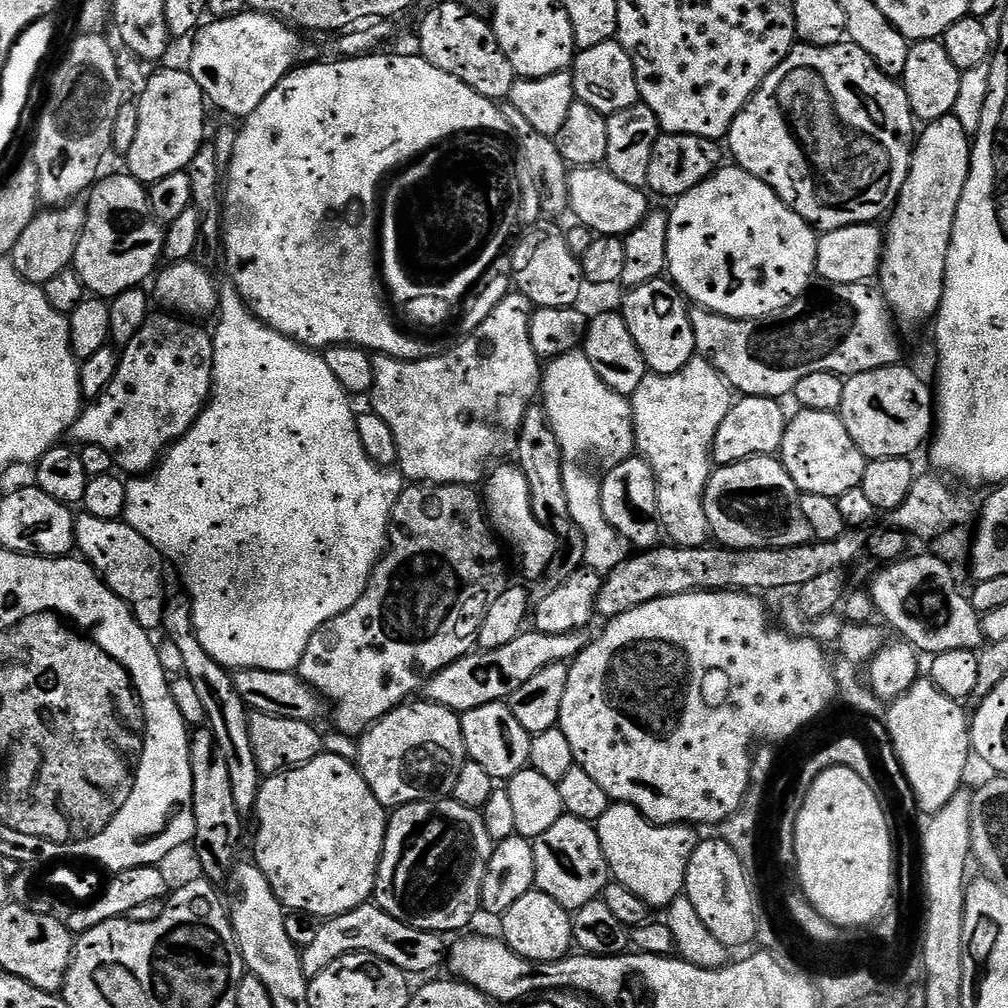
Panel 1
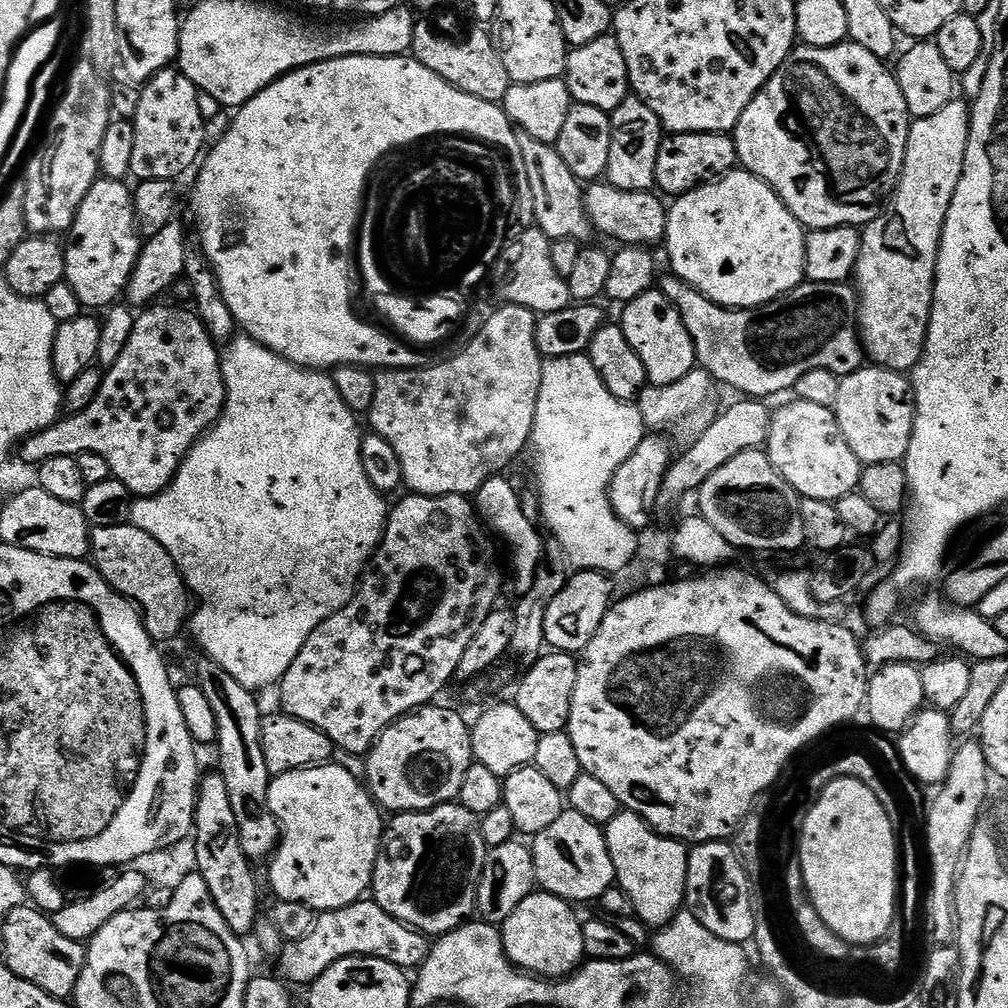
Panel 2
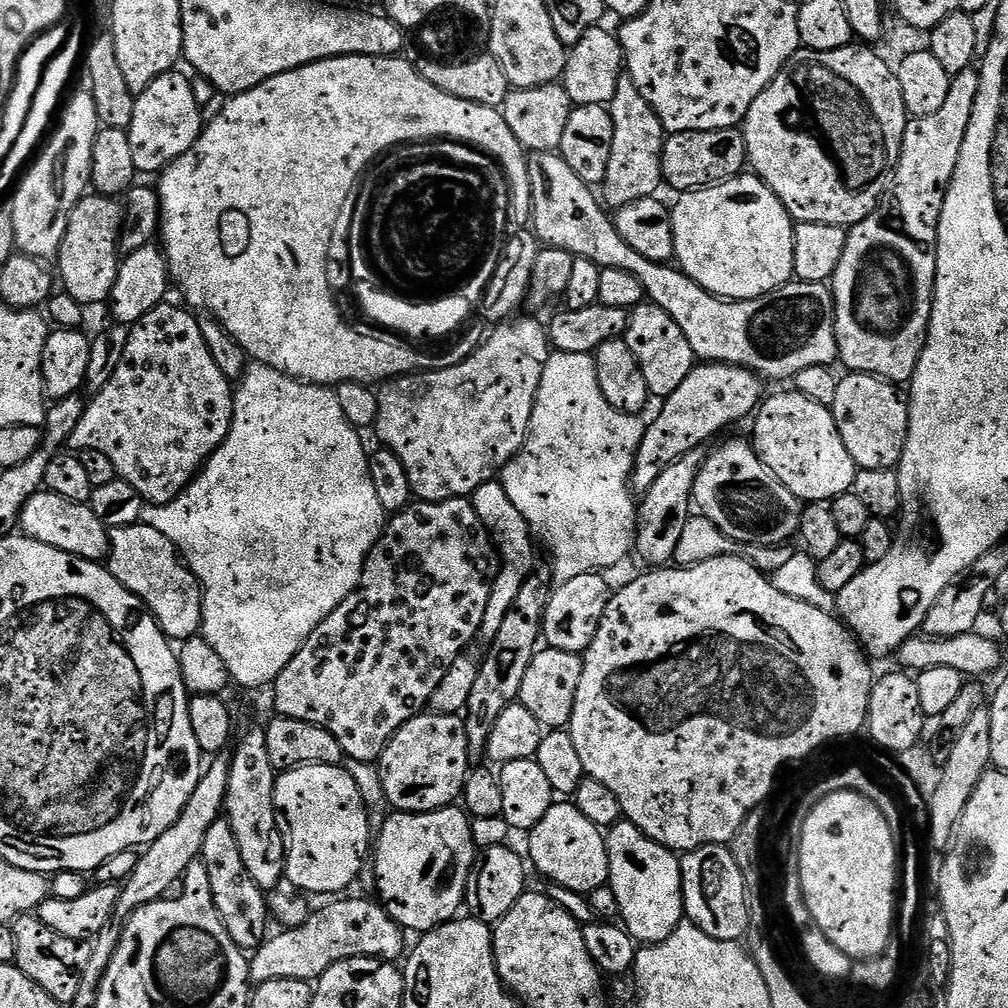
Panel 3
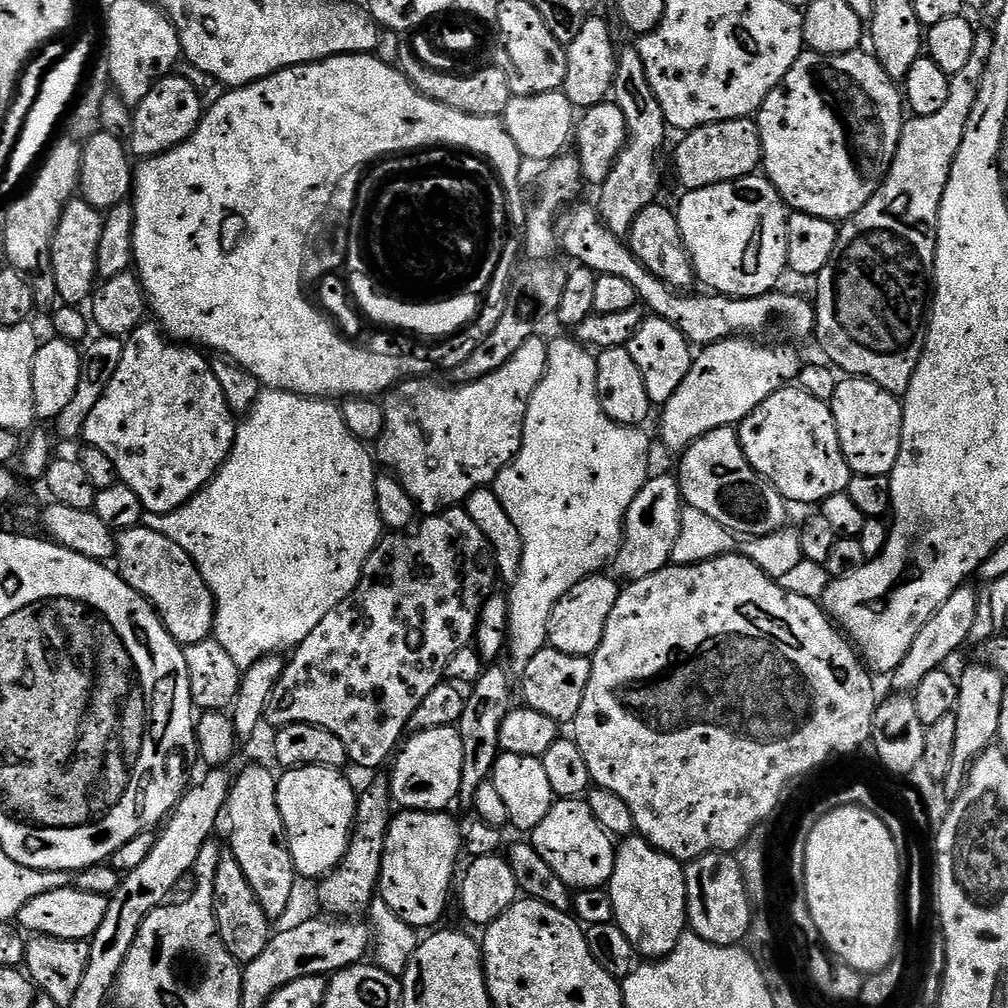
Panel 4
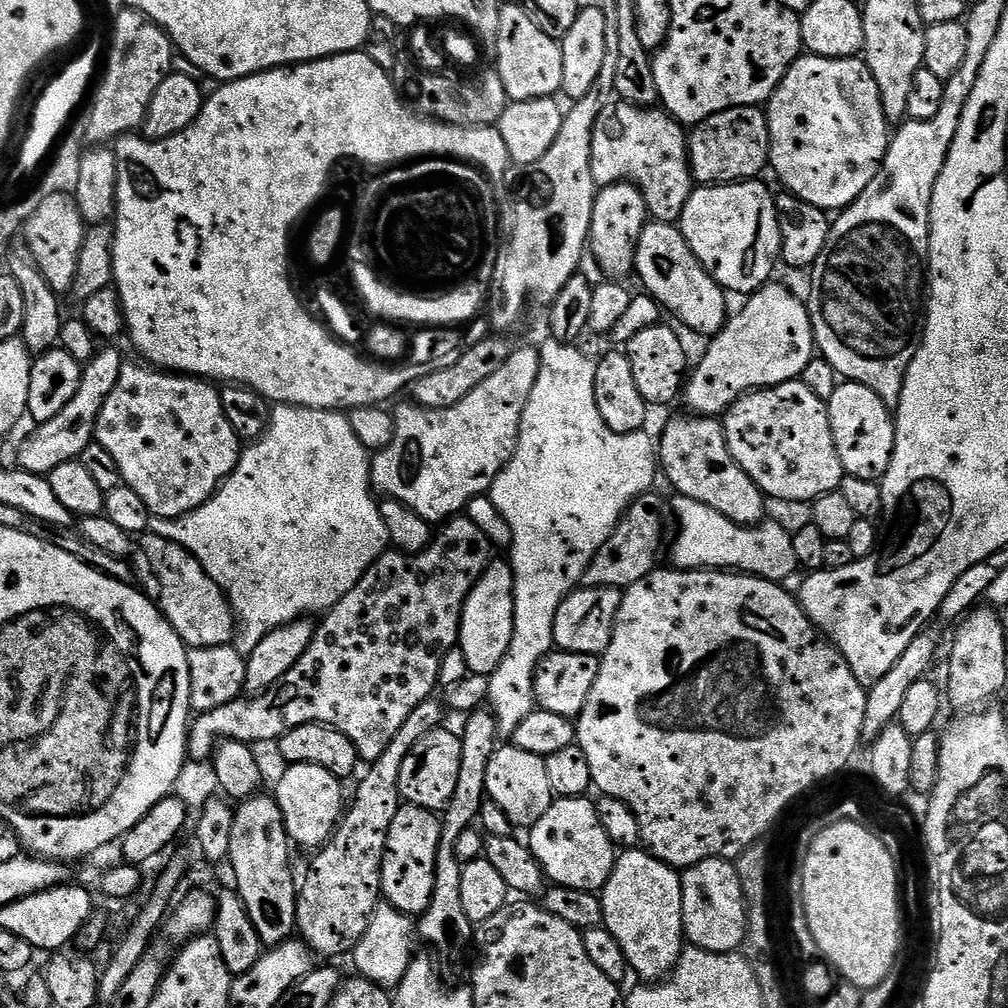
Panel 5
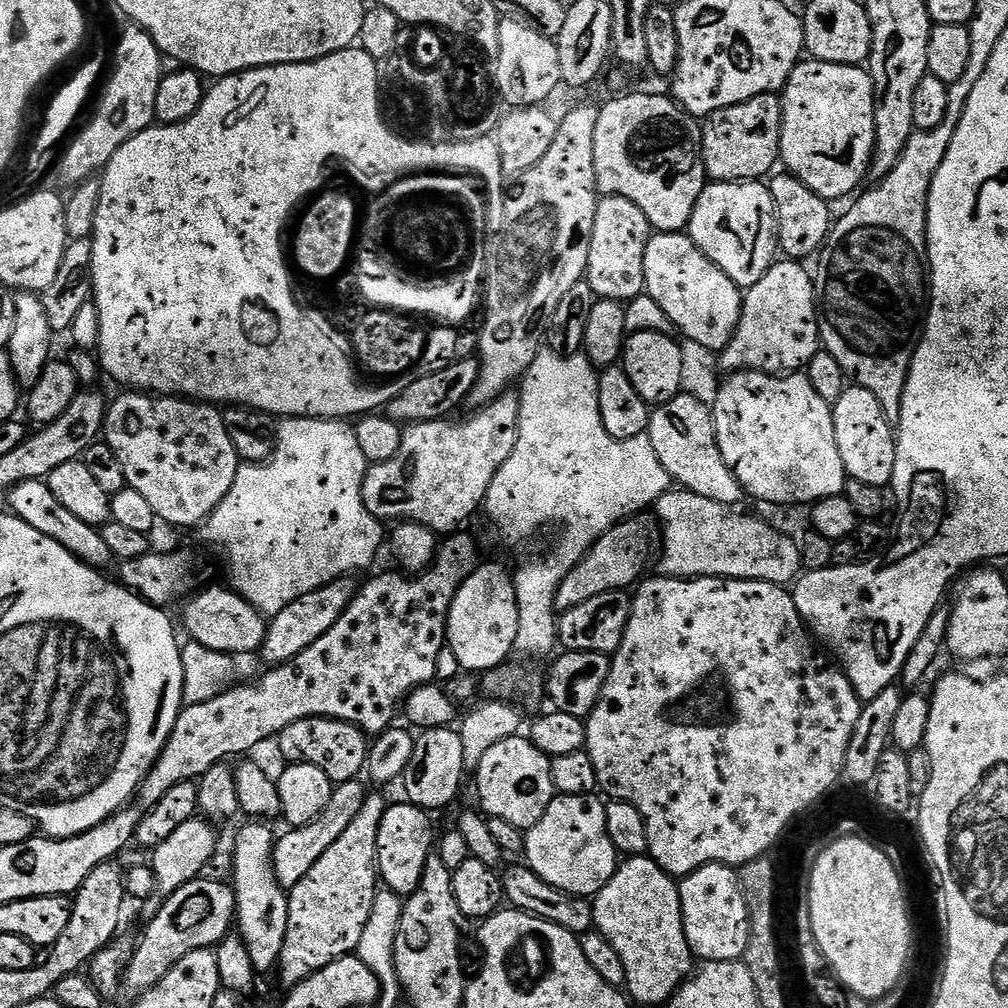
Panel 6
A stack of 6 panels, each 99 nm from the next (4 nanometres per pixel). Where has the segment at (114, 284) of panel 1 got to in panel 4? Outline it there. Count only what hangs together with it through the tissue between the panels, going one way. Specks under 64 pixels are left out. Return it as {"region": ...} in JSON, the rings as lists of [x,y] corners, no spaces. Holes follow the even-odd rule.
{"region":[[[73,198],[64,207],[58,230],[52,239],[52,268],[58,282],[57,297],[65,305],[80,306],[91,297],[98,284],[98,258],[102,242],[104,218],[101,209],[90,206],[82,198]]]}

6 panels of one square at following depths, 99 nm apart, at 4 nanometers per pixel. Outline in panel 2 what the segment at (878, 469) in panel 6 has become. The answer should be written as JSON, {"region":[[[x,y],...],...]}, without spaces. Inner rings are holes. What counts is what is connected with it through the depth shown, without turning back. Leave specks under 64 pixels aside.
{"region":[[[862,366],[857,372],[841,379],[834,411],[842,438],[846,438],[861,465],[903,461],[910,446],[916,417],[912,386],[905,373]]]}

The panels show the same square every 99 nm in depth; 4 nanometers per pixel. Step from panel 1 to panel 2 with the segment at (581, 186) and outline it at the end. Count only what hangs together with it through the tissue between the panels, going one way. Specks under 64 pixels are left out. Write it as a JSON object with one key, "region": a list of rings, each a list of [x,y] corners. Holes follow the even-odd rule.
{"region":[[[592,182],[584,188],[584,209],[588,211],[593,229],[597,233],[605,232],[606,235],[621,240],[619,243],[624,246],[653,246],[652,244],[661,243],[664,240],[668,225],[668,208],[663,202],[665,203],[655,191],[620,192],[613,184],[607,182]]]}

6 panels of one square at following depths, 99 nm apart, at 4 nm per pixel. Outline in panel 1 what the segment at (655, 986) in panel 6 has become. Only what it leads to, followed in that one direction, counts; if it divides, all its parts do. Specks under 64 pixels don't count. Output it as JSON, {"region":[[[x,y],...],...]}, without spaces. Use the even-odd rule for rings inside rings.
{"region":[[[609,803],[606,814],[594,827],[611,879],[638,894],[649,909],[667,909],[684,891],[686,870],[698,843],[697,829],[687,824],[651,824],[629,804]]]}

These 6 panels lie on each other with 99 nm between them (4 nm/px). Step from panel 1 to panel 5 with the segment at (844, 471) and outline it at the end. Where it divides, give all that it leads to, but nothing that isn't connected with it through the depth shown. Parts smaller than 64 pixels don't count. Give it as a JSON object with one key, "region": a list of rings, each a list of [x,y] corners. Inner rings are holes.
{"region":[[[803,379],[791,380],[790,382],[779,384],[773,388],[760,388],[756,392],[744,393],[744,395],[732,403],[732,407],[724,413],[722,423],[724,425],[728,449],[734,458],[734,462],[738,462],[738,466],[742,466],[742,470],[746,470],[748,477],[764,491],[765,497],[772,499],[773,496],[776,500],[805,500],[805,502],[811,502],[817,500],[819,496],[825,496],[826,494],[837,491],[842,481],[844,481],[844,467],[838,458],[838,450],[834,446],[834,434],[830,430],[827,403],[820,400],[818,394],[814,394],[814,390],[810,390],[804,384]]]}

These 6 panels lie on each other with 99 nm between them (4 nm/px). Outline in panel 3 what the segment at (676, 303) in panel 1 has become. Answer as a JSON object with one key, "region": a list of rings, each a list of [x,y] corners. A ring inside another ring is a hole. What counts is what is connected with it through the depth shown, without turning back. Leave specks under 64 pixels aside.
{"region":[[[645,302],[631,309],[628,318],[628,331],[623,340],[630,346],[634,358],[638,358],[638,366],[642,366],[642,378],[646,378],[646,386],[653,397],[666,398],[686,382],[686,374],[697,363],[694,350],[690,350],[690,342],[686,342],[686,334],[674,318],[657,304]]]}

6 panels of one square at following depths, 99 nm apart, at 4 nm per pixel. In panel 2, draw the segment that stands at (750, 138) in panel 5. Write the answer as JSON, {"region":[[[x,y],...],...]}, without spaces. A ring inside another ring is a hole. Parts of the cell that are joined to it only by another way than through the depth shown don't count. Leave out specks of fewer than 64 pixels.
{"region":[[[723,132],[668,134],[660,141],[658,166],[656,167],[656,188],[665,197],[675,198],[699,188],[701,184],[710,184],[714,180],[719,180],[720,177],[733,171],[737,164],[736,141],[731,135]]]}

